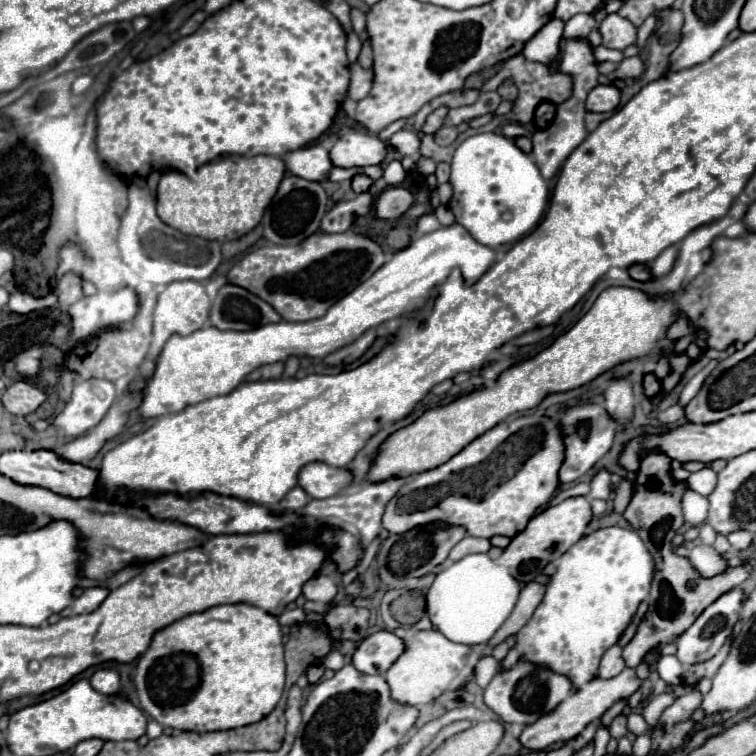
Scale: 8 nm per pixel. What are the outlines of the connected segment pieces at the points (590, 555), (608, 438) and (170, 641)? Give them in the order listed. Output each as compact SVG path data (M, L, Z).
M600 528L576 542L558 560L546 594L530 622L516 634L516 644L500 662L510 670L518 660L546 666L564 674L572 686L586 686L596 678L604 652L618 644L640 602L648 596L654 560L632 528Z
M580 404L564 410L560 414L560 424L566 436L566 460L560 468L560 482L568 484L586 474L610 450L618 424L608 416L608 412L602 406L596 404Z
M248 604L214 606L166 626L154 636L148 652L138 658L134 676L142 710L162 726L190 732L232 730L266 718L282 696L284 680L286 662L280 624L272 614Z

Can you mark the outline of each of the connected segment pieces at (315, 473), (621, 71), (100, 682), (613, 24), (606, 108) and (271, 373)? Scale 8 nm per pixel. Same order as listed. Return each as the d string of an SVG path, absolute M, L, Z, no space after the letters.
M310 462L298 472L298 486L312 498L330 498L350 486L352 474L324 462Z
M632 56L632 58L624 58L624 60L618 64L614 76L616 76L616 78L638 78L638 76L642 74L642 70L644 70L642 60L640 60L638 56Z
M104 668L104 670L98 670L92 680L90 680L92 688L100 694L118 694L120 692L120 678L118 678L118 672L110 670L110 668Z
M618 14L606 16L606 20L602 20L600 24L600 32L602 32L602 44L606 48L624 50L636 44L636 26L626 18L620 18Z
M596 86L586 100L586 110L590 112L612 112L620 104L620 90L616 86Z
M276 362L276 364L268 364L268 366L262 366L258 370L254 370L246 382L260 382L260 380L278 380L282 378L282 370L284 370L284 364L282 362Z

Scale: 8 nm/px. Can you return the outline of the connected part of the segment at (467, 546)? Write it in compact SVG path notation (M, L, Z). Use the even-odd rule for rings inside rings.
M466 536L466 538L462 538L462 540L450 550L450 556L448 556L448 558L450 558L452 562L456 562L456 560L468 556L468 554L488 552L490 548L492 548L490 540L486 540L486 538L472 538L472 536Z

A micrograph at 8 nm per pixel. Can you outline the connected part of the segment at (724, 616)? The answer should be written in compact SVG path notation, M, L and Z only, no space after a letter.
M730 590L728 594L720 596L716 602L712 602L712 606L708 606L704 610L704 614L700 614L700 618L676 640L678 646L678 660L686 666L690 664L698 664L698 662L706 662L710 658L716 656L716 652L724 646L724 642L730 638L736 622L738 622L738 614L742 608L742 590Z

